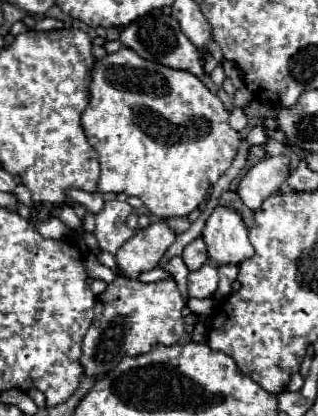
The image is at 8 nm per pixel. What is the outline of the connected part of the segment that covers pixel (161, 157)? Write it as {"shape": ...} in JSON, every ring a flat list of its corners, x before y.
{"shape":[[125,46,95,62,91,72,89,104,81,114,81,124,87,142,99,154,99,192,125,192,127,196,139,196,147,210,157,218,187,216,193,212,207,198,209,188,231,166,241,140,229,126,229,112,223,102,201,82,201,78,185,70,145,60]]}

